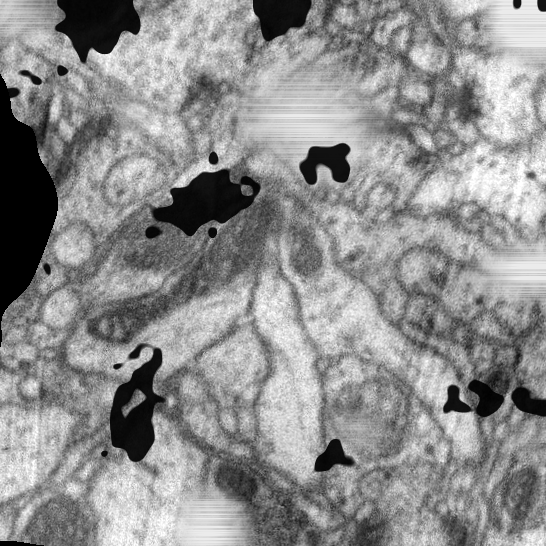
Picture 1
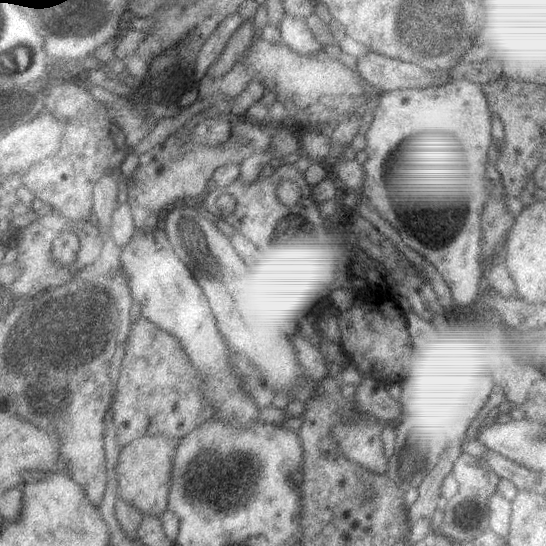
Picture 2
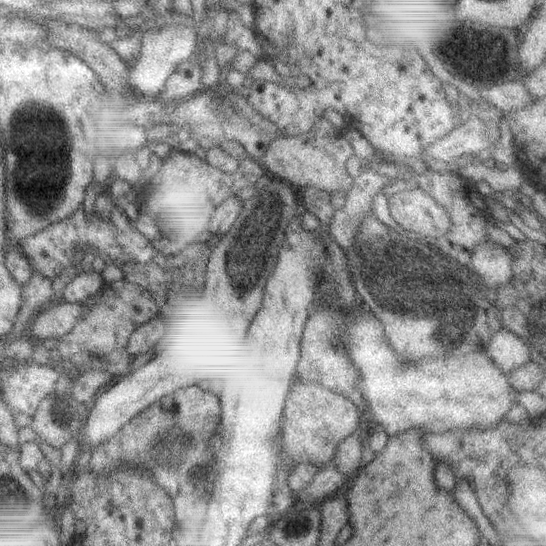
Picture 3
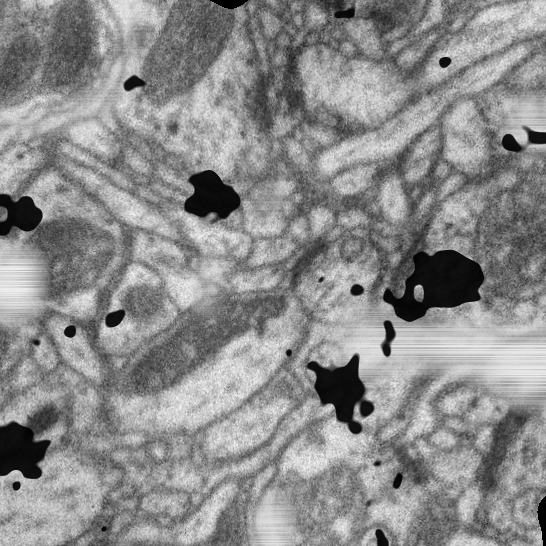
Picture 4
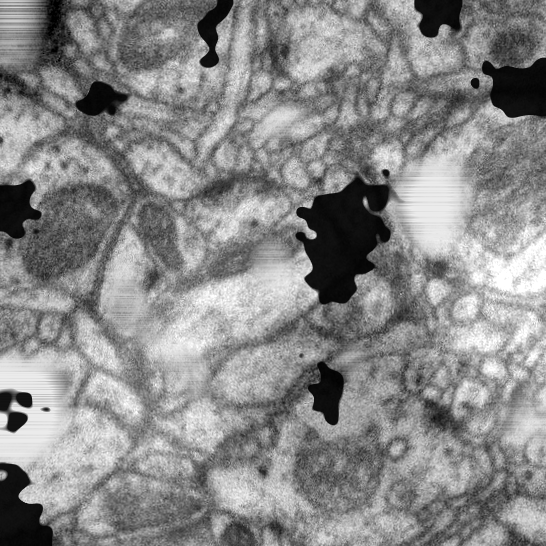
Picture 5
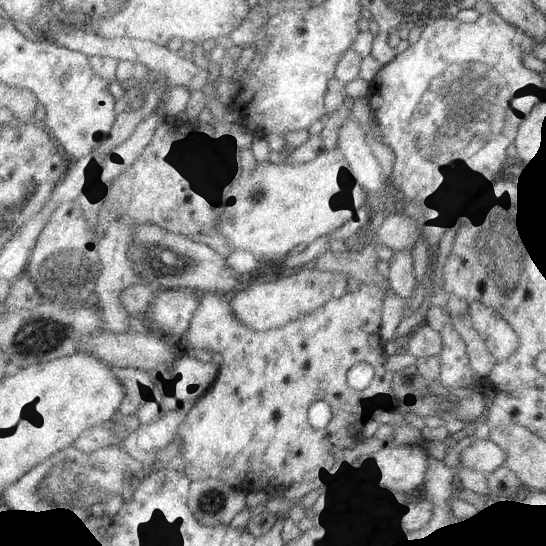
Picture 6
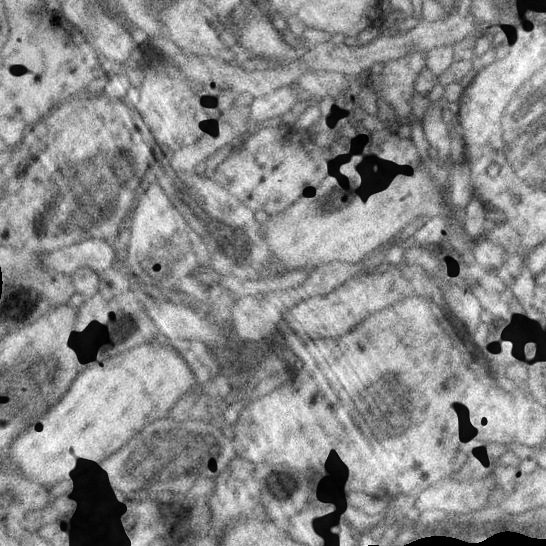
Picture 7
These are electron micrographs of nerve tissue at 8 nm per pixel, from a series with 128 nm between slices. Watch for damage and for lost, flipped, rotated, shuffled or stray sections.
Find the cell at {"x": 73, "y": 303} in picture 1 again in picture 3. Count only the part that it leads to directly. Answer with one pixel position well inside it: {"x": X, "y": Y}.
{"x": 507, "y": 353}

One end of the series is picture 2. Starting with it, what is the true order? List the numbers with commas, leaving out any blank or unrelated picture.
2, 3, 1, 4, 5, 7, 6

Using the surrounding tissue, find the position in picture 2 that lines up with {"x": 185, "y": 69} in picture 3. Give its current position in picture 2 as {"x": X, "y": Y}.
{"x": 298, "y": 92}

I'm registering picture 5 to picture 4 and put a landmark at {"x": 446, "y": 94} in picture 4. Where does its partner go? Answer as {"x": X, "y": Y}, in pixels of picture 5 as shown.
{"x": 439, "y": 46}

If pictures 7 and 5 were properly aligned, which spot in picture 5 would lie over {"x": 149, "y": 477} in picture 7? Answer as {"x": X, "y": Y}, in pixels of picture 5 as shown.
{"x": 108, "y": 528}

